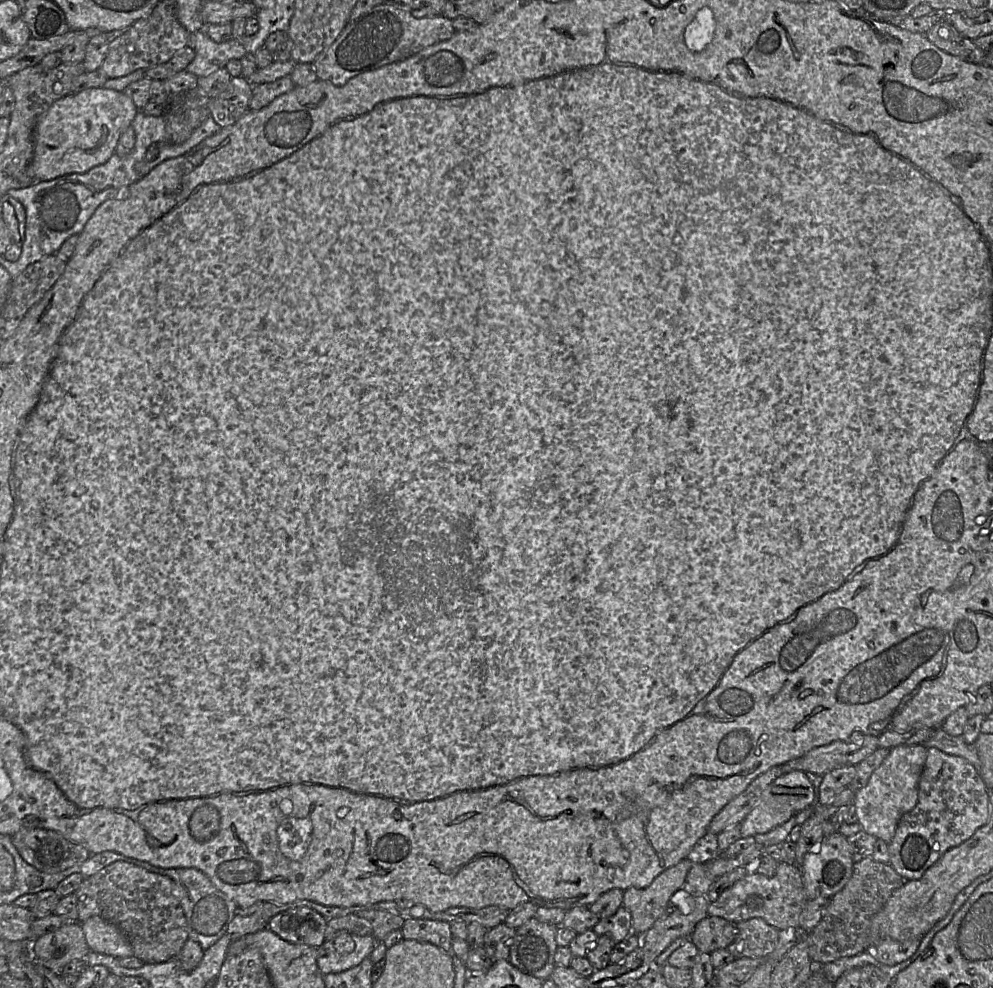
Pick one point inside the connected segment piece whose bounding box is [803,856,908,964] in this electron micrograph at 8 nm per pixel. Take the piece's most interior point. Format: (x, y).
(844, 930)

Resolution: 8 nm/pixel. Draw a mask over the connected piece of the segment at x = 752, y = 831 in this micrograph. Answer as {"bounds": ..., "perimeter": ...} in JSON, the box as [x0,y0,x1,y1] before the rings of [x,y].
{"bounds":[740,771,813,838],"perimeter":[[[790,771],[776,778],[765,788],[757,804],[740,823],[742,838],[766,833],[785,823],[797,812],[812,806],[813,791],[811,776],[804,771]]]}

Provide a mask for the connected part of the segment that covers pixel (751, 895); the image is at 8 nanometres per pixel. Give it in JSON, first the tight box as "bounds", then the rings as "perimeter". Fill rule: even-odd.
{"bounds":[708,862,807,932],"perimeter":[[[779,862],[773,876],[766,877],[750,869],[731,887],[722,892],[708,906],[708,915],[739,923],[752,918],[761,918],[779,932],[799,930],[799,917],[807,901],[800,867],[796,864]]]}

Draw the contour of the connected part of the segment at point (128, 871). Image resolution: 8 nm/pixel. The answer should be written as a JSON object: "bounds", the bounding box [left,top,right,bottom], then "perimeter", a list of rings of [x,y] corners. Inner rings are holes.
{"bounds":[73,861,189,963],"perimeter":[[[116,861],[83,879],[73,894],[77,898],[77,922],[99,916],[116,925],[129,941],[133,956],[144,963],[163,963],[176,958],[189,939],[187,920],[175,884],[167,876]]]}

